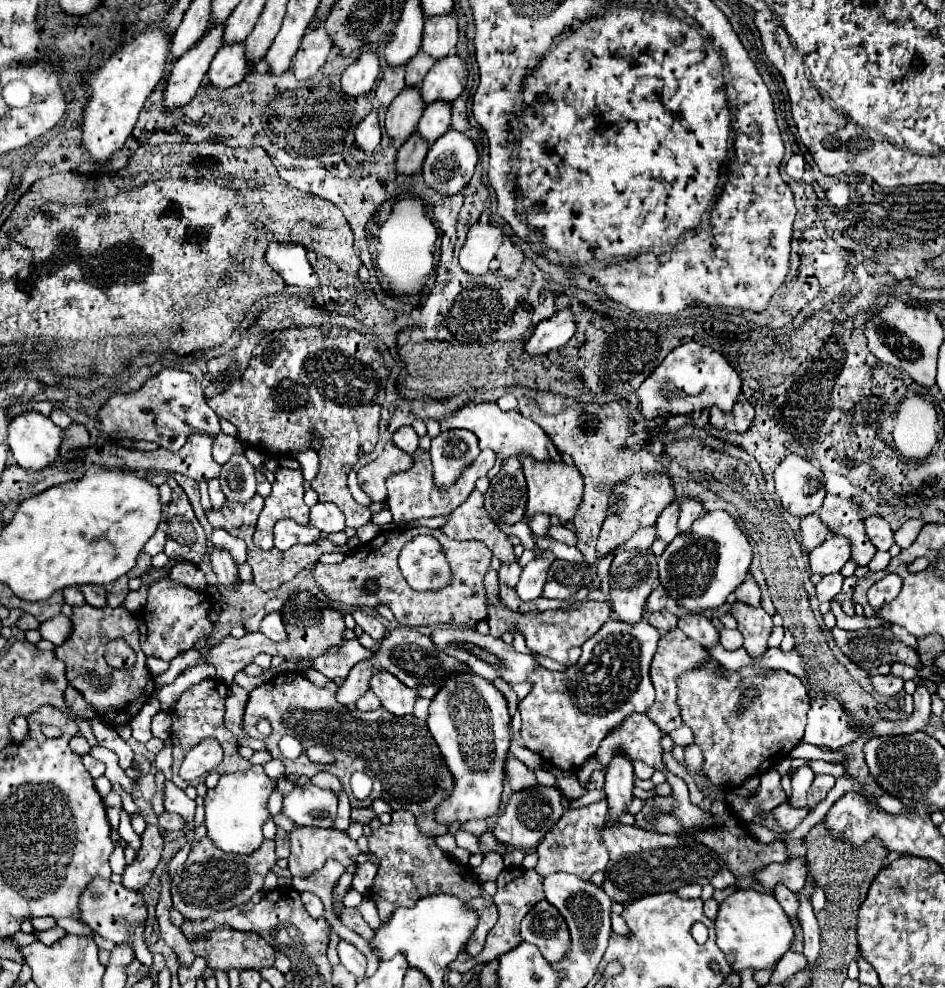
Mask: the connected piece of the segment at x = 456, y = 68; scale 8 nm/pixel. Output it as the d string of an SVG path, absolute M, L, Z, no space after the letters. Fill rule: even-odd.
M451 53L447 59L439 59L425 79L421 81L421 95L425 103L433 103L437 99L455 101L467 83L467 63L461 55Z

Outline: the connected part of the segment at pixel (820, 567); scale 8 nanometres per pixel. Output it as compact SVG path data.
M829 533L829 537L809 553L811 571L819 575L837 573L841 571L841 567L847 563L849 557L851 557L851 543L847 543L847 537Z

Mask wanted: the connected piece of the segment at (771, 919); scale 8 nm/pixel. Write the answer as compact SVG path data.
M737 889L719 905L715 933L717 945L725 953L733 971L771 969L789 951L793 941L793 927L777 899L753 889Z

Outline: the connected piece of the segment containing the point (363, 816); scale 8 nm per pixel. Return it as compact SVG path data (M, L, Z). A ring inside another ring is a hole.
M351 809L351 823L361 823L361 825L369 825L371 819L375 819L375 811L369 809Z

